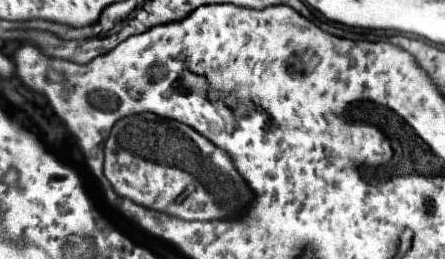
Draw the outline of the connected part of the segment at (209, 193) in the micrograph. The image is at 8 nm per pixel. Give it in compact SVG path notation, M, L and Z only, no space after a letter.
M154 113L130 115L112 127L112 133L104 143L104 175L120 197L186 221L232 219L236 217L232 213L242 213L252 201L252 191L246 187L244 179L236 173L230 157L222 149L214 147L188 125L174 119L162 119Z

